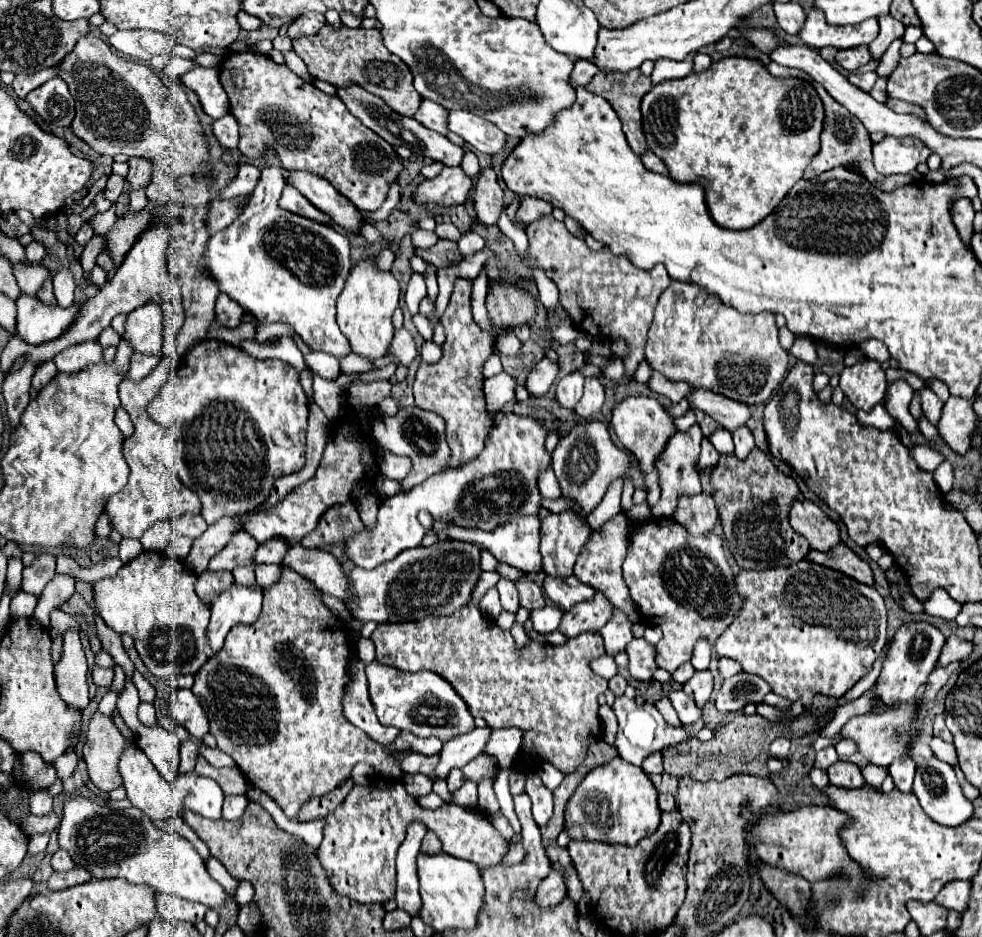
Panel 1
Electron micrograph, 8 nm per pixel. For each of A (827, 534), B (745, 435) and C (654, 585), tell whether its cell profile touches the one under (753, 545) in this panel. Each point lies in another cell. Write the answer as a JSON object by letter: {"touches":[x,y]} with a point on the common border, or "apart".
{"A":{"touches":[794,529]},"B":{"touches":[746,457]},"C":{"touches":[724,546]}}

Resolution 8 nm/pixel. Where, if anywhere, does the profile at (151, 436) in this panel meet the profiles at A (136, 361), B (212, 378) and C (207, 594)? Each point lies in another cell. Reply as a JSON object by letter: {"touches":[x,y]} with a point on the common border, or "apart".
{"A":{"touches":[135,380]},"B":{"touches":[162,440]},"C":"apart"}

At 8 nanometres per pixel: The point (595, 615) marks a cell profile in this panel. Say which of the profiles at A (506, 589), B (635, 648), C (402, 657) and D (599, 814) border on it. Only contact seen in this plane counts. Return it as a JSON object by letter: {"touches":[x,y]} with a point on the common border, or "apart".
{"A":"apart","B":"apart","C":{"touches":[583,632]},"D":"apart"}

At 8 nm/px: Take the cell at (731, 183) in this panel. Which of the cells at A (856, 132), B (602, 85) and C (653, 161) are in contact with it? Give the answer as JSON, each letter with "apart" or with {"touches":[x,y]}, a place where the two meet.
{"A":{"touches":[822,104]},"B":{"touches":[641,119]},"C":{"touches":[661,159]}}

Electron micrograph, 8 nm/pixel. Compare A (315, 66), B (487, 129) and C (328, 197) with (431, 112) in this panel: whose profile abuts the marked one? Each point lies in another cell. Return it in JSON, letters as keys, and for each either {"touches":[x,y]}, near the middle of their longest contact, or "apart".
{"A":{"touches":[418,108]},"B":{"touches":[446,121]},"C":"apart"}

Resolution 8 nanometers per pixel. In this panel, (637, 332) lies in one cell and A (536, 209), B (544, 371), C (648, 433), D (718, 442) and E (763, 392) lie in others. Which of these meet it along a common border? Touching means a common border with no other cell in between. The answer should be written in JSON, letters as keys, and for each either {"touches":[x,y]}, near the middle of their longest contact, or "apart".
{"A":{"touches":[540,219]},"B":"apart","C":"apart","D":"apart","E":{"touches":[652,319]}}

